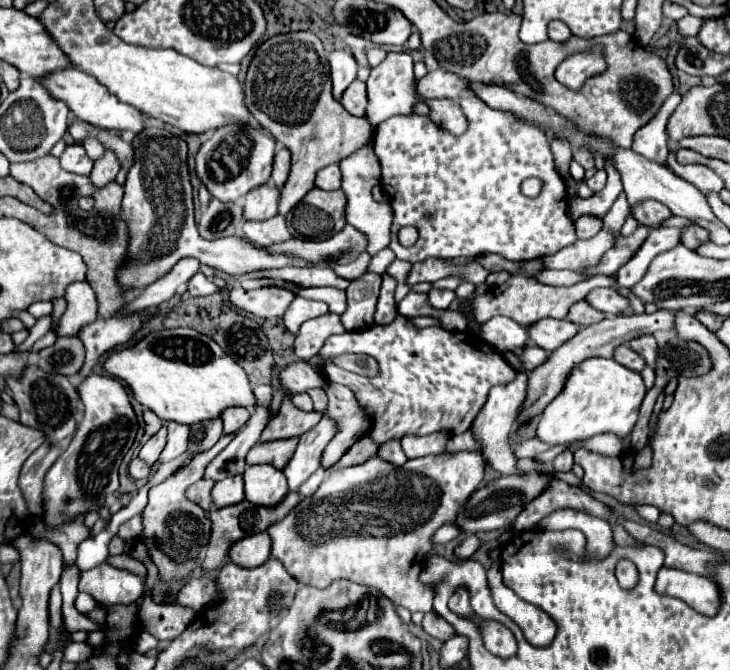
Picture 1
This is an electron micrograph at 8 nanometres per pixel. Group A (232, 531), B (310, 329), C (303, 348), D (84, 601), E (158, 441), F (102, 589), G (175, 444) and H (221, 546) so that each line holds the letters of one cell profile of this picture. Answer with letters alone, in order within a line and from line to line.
A H
B C
D
E
F
G

